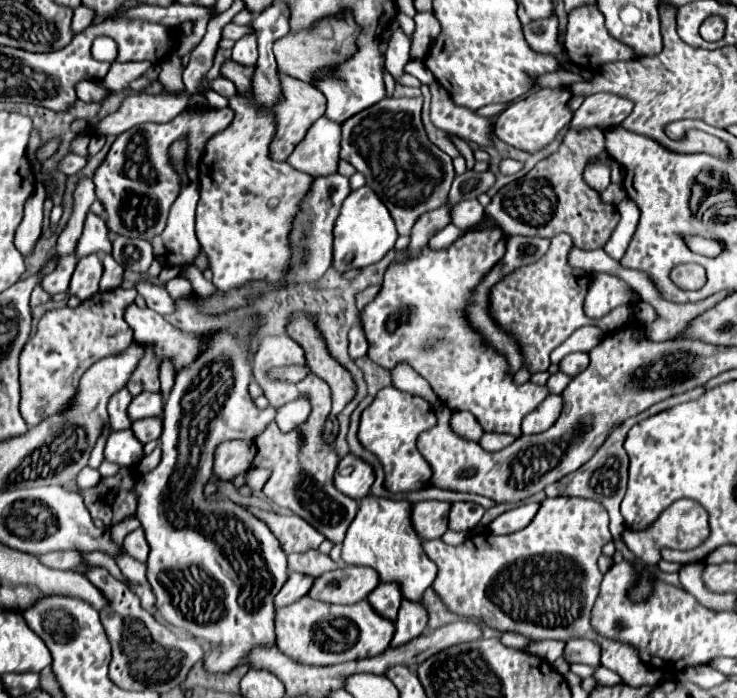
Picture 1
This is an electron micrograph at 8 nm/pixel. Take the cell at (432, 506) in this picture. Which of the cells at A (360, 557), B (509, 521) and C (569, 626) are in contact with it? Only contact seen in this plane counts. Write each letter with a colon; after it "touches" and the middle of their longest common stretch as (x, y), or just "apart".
A: touches (413, 526)
B: apart
C: touches (432, 539)

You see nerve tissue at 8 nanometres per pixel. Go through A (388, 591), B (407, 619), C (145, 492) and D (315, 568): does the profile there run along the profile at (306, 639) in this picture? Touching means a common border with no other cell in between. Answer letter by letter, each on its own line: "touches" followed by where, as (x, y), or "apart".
A: touches (378, 613)
B: touches (393, 634)
C: touches (274, 627)
D: apart

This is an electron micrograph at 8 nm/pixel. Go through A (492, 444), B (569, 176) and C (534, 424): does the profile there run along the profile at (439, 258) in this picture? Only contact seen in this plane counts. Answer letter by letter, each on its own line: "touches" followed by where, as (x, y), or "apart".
A: touches (500, 432)
B: touches (503, 230)
C: touches (529, 412)

